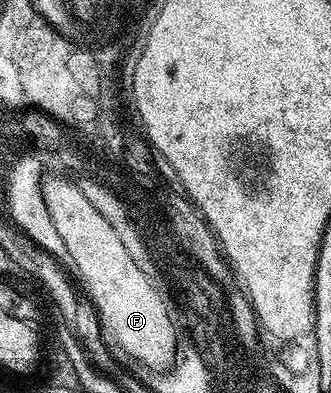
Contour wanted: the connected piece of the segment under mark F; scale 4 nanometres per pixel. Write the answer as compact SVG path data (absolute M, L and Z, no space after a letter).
M49 175L42 180L41 187L55 231L62 237L74 260L88 300L101 316L102 326L115 345L117 340L116 348L122 354L141 357L151 369L160 368L161 361L172 362L176 353L176 333L171 323L163 320L166 311L161 308L162 302L157 301L158 292L138 275L138 258L126 250L126 240L115 235L115 227L111 227L109 220L87 203L76 180L65 175Z

